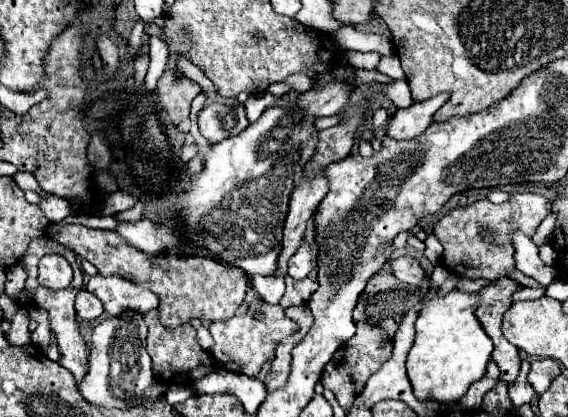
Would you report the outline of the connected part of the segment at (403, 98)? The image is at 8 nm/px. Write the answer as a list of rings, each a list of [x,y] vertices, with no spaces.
[[[394,81],[392,85],[378,85],[382,93],[386,93],[386,97],[398,107],[398,109],[406,109],[412,105],[412,97],[410,97],[410,87],[406,85],[406,81]]]

